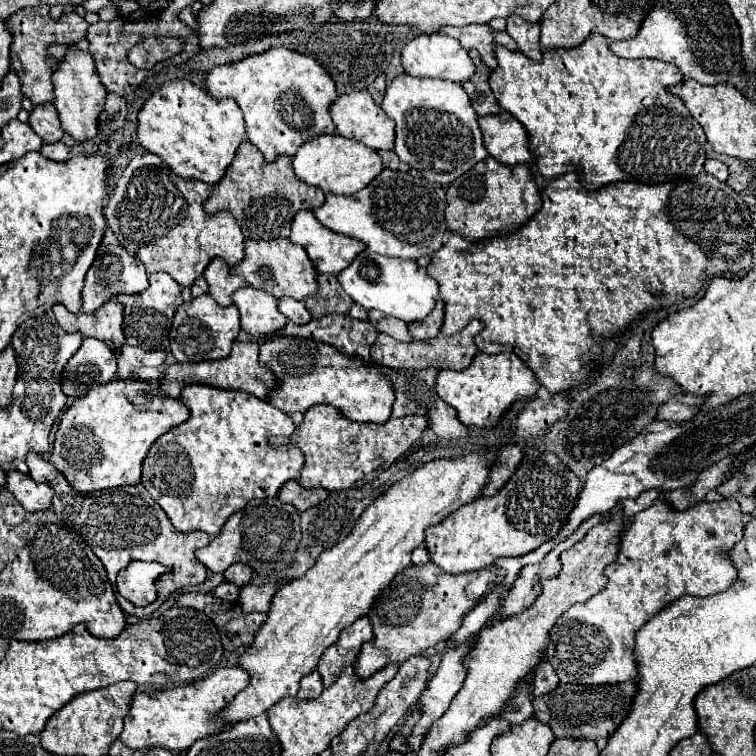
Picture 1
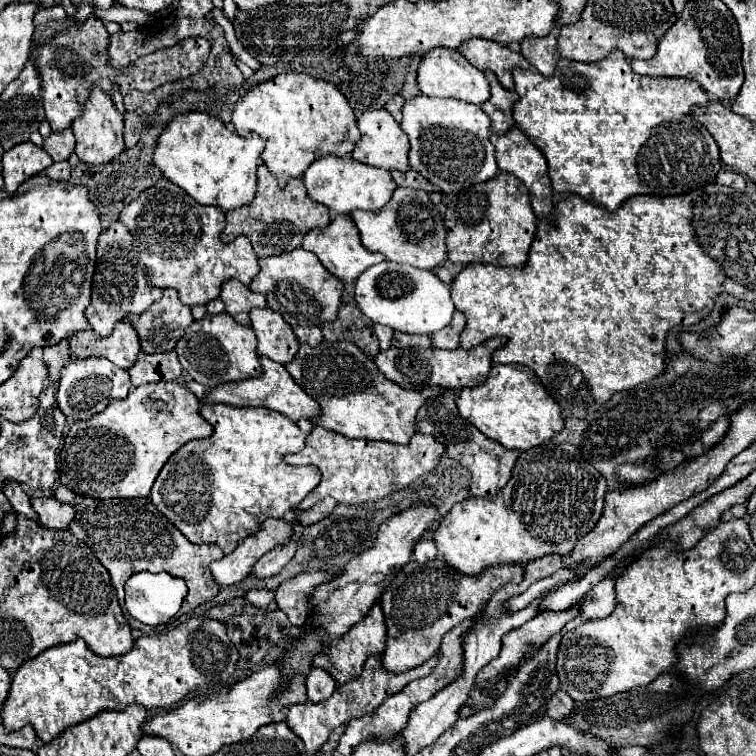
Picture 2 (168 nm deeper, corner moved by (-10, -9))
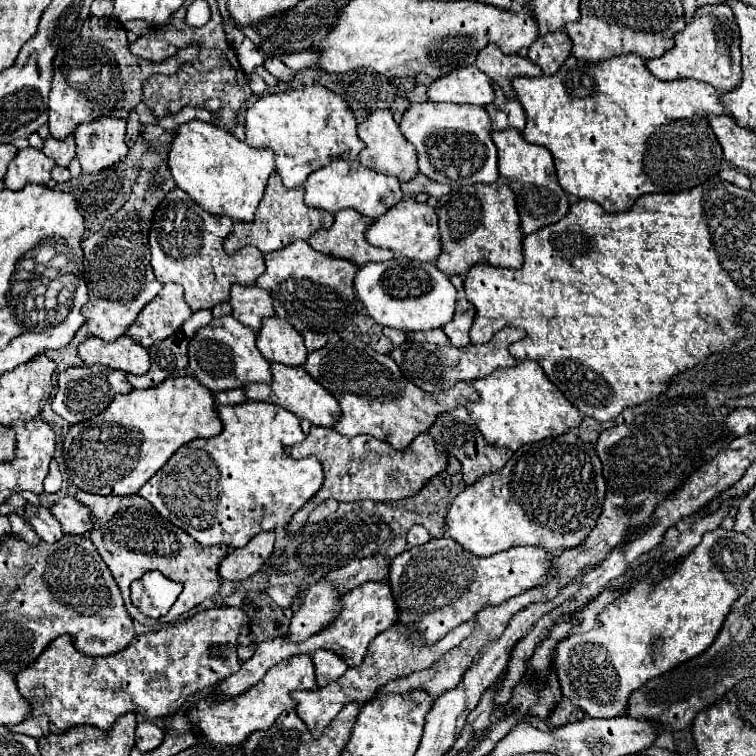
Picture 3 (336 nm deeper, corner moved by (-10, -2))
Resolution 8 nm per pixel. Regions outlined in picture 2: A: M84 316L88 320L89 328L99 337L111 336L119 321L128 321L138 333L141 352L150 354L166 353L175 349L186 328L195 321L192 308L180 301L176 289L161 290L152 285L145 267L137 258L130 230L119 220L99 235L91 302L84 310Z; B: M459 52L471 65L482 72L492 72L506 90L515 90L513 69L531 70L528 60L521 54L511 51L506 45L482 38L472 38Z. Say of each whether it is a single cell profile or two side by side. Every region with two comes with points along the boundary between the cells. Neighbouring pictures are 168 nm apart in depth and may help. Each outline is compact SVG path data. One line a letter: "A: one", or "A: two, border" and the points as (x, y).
A: two, border (163, 290), (161, 296), (146, 310), (139, 314), (127, 315), (125, 319)
B: one

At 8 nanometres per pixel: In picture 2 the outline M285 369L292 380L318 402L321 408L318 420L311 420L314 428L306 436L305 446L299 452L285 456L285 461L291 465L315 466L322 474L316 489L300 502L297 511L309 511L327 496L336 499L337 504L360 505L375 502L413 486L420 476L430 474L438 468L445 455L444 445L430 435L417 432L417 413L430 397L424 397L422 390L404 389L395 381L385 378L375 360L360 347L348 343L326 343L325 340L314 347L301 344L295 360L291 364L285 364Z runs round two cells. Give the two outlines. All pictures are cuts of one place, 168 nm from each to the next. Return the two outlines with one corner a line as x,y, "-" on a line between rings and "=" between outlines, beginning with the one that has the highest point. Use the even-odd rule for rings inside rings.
326,343
310,347
301,344
295,360
285,364
292,380
320,404
321,415
312,424
348,439
388,441
406,445
417,432
417,413
430,400
422,390
399,387
385,378
373,358
348,343
=
314,424
312,432
306,436
305,446
299,452
289,453
285,456
285,461
295,466
315,466
320,469
322,478
316,489
313,489
307,497
298,505
297,511
309,511
313,505
324,500
329,496
336,499
337,504
360,505
369,502
375,502
382,498
392,496
413,486
420,476
430,474
438,468
441,458
445,455
444,445
437,442
430,435
416,432
406,445
392,444
388,441
376,441
367,439
348,439
328,431
320,425

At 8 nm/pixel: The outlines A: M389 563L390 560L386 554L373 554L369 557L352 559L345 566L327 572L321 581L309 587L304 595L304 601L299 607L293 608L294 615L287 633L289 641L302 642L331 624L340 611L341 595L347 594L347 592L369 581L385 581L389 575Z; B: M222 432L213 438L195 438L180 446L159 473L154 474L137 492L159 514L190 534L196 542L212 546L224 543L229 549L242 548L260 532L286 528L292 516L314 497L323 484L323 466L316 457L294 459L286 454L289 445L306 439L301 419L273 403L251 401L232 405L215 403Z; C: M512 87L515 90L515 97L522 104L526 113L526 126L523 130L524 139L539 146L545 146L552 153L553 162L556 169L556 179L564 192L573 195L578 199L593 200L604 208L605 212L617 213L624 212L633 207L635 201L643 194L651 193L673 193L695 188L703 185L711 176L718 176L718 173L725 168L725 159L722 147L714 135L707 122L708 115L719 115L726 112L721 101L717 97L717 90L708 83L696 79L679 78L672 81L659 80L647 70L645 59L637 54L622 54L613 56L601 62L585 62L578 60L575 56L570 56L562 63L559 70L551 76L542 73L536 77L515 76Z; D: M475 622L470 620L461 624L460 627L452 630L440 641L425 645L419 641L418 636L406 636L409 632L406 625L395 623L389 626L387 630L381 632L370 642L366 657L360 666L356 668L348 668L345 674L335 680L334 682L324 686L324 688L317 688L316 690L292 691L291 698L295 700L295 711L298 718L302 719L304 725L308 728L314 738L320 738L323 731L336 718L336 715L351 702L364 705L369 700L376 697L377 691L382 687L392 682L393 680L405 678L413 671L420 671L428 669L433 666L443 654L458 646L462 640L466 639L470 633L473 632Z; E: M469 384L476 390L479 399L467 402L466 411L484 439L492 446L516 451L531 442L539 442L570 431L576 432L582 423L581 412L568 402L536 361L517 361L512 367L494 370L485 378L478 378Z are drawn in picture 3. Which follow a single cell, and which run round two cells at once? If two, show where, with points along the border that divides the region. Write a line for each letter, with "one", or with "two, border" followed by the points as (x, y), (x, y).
A: two, border (321, 581), (325, 580), (333, 585), (340, 595)
B: one
C: one
D: one
E: one

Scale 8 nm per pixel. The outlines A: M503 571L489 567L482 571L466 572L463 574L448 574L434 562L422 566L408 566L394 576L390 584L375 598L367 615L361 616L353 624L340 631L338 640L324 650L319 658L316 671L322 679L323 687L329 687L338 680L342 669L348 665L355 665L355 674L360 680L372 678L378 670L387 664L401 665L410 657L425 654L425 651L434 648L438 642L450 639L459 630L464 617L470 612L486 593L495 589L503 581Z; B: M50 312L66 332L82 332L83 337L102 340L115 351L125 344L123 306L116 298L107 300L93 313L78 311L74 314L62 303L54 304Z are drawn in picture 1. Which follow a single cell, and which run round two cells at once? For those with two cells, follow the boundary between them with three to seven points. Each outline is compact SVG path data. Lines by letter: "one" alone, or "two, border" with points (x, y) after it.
A: two, border (367, 614), (373, 636), (359, 648), (355, 664)
B: one

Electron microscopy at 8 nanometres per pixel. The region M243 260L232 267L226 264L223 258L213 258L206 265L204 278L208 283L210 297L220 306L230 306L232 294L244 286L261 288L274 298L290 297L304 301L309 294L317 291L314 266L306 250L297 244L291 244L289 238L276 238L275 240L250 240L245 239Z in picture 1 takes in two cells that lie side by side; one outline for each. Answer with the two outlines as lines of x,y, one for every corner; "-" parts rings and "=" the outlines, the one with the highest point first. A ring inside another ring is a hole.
276,238
275,240
245,239
243,260
232,267
230,272
243,276
247,285
261,288
274,298
290,297
304,301
309,294
317,291
314,266
306,250
297,244
291,244
289,238
=
217,257
210,260
203,275
208,283
207,294
220,306
230,306
233,303
232,294
247,286
247,281
243,279
243,276
237,276
230,272
230,267
223,258

